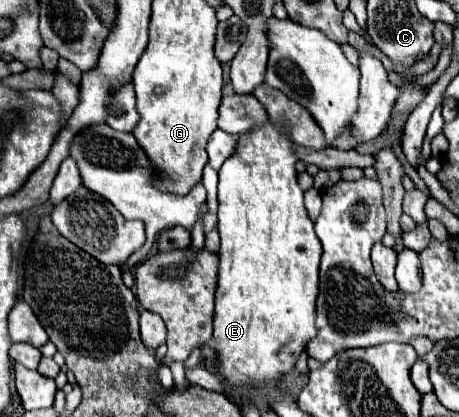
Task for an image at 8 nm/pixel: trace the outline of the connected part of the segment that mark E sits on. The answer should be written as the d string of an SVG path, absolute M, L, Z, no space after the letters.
M268 121L262 127L254 127L248 133L240 135L236 153L224 161L218 173L218 229L220 229L220 267L216 283L216 309L214 309L214 349L218 353L218 371L234 389L252 389L266 387L272 381L282 381L296 365L300 353L306 349L306 343L316 335L316 297L318 297L318 265L322 255L322 245L314 233L314 223L310 221L304 207L304 191L298 187L296 179L296 155L292 151L292 141L284 131Z

